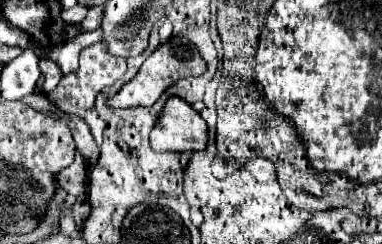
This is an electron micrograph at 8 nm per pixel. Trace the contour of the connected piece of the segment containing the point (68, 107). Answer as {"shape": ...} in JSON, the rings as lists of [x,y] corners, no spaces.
{"shape":[[[103,42],[93,44],[93,46],[87,46],[87,48],[83,48],[81,54],[79,54],[79,68],[77,68],[75,72],[71,72],[71,74],[65,74],[63,80],[57,84],[57,88],[55,88],[51,94],[47,94],[47,98],[49,98],[49,102],[55,104],[61,112],[83,118],[87,110],[93,110],[93,108],[95,108],[95,98],[97,98],[97,94],[99,94],[103,88],[111,86],[115,80],[119,80],[119,78],[125,74],[125,70],[127,70],[127,58],[123,58],[123,56],[113,56]]]}

